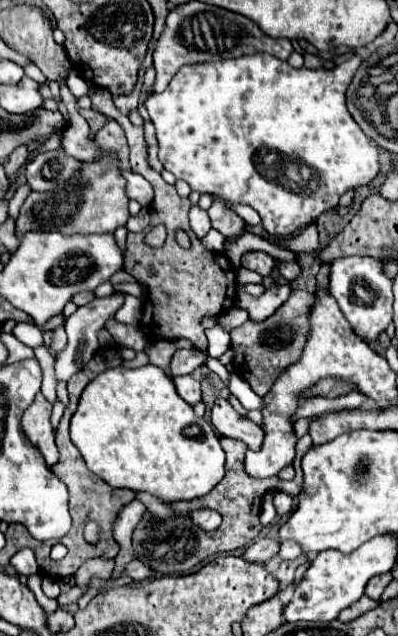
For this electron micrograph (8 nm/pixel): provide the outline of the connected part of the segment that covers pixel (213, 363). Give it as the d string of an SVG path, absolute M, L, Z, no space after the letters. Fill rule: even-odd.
M208 356L206 359L206 367L208 367L210 371L214 371L224 383L228 383L228 371L226 371L226 367L224 367L218 359L212 359L212 357Z

